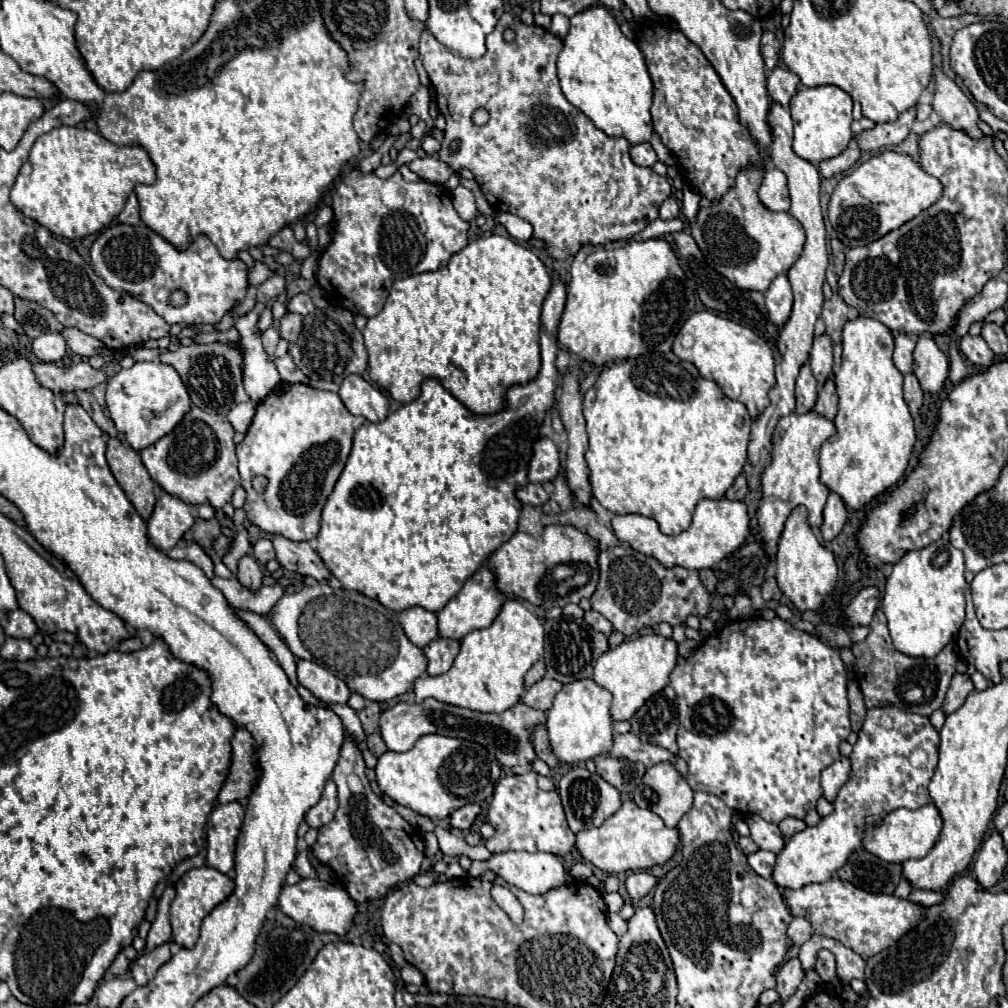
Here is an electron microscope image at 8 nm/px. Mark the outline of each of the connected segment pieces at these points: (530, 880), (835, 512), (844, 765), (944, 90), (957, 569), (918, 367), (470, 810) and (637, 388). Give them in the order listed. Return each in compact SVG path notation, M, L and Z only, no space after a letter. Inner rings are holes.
M507 851L507 853L497 853L493 855L489 861L473 861L469 875L471 877L481 877L483 871L495 871L501 879L505 879L509 885L515 885L517 889L523 889L531 895L543 895L551 889L559 889L565 885L573 883L573 877L567 873L567 869L563 867L561 857L549 855L549 853L525 853L525 851Z
M831 493L823 511L823 525L821 525L823 539L825 541L835 539L841 533L845 521L847 521L847 505L837 493Z
M839 757L833 765L825 767L821 771L821 787L823 787L823 797L827 801L833 801L839 793L839 789L849 781L851 777L851 761L847 757Z
M941 61L935 63L933 81L935 81L935 97L933 97L935 113L941 119L945 119L945 123L949 123L953 129L963 129L973 139L981 137L983 133L975 127L979 121L977 107L963 93L963 89L943 71Z
M943 535L941 539L937 539L935 543L923 547L923 549L905 553L901 557L901 561L893 565L893 571L887 579L885 595L883 595L883 613L887 617L889 633L891 633L891 639L893 639L893 645L897 647L897 651L911 655L911 657L933 657L949 641L953 641L965 619L965 591L968 586L965 580L963 553L949 543L949 535Z
M931 335L919 337L917 347L913 351L913 359L915 359L913 373L917 375L921 389L925 393L939 393L949 373L949 359L937 347Z
M477 803L465 805L465 807L457 809L457 811L451 815L451 827L467 831L467 829L473 825L473 821L475 821L475 817L477 817L479 813L481 813L481 805L477 805Z
M649 353L649 355L637 357L637 359L629 359L629 361L621 361L621 363L613 363L609 367L605 367L601 371L601 375L597 377L597 383L583 397L583 415L585 415L585 421L587 421L587 435L589 435L589 449L585 453L585 461L587 461L589 471L591 471L589 473L589 483L591 483L593 497L605 509L609 509L615 515L637 513L637 515L645 515L645 517L655 519L659 523L659 529L667 535L677 535L677 533L681 533L689 527L695 505L697 505L699 499L703 499L703 497L721 499L725 495L725 491L733 485L733 479L743 471L743 465L747 461L749 429L751 429L751 423L753 423L749 413L747 413L747 407L739 401L729 399L715 381L703 379L693 363L681 361L673 353L665 353L665 355Z

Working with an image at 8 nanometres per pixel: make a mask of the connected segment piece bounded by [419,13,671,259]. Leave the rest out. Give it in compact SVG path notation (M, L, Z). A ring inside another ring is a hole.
M509 13L501 15L495 31L487 37L487 53L481 59L463 59L449 53L427 29L419 41L419 57L437 89L437 107L447 121L439 159L453 171L469 169L491 207L529 221L535 229L533 235L549 243L547 253L553 259L573 257L583 245L629 239L659 217L661 203L671 195L671 185L665 177L649 167L631 163L629 143L625 139L609 139L565 99L555 69L561 49L563 41L559 37L537 25L527 27ZM505 29L515 31L515 41L507 43L503 39ZM479 107L485 107L491 117L485 125L475 127L471 115ZM453 139L461 141L457 155L449 153Z

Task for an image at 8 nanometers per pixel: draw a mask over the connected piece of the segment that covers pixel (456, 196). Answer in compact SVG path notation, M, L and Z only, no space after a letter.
M463 185L453 189L453 207L455 207L455 211L459 213L459 217L463 221L471 221L477 215L475 195L467 187L463 187Z

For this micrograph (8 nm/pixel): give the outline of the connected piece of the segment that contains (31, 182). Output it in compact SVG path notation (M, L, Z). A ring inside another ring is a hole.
M57 127L41 135L31 147L29 159L21 167L17 181L11 189L11 203L29 219L47 227L53 235L75 239L101 231L107 227L123 209L125 199L133 193L137 183L151 185L155 181L155 167L149 155L141 147L119 147L107 141L103 135L79 129L79 127Z

